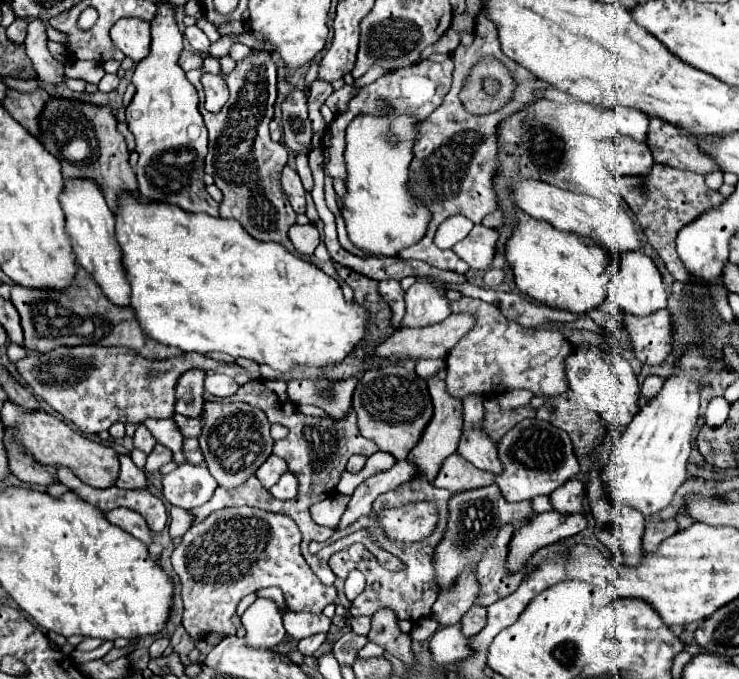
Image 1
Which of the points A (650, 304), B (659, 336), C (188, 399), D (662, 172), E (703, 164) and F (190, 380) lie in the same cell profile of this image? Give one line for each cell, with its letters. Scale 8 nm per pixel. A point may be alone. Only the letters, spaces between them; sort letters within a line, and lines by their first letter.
A
B
C F
D
E

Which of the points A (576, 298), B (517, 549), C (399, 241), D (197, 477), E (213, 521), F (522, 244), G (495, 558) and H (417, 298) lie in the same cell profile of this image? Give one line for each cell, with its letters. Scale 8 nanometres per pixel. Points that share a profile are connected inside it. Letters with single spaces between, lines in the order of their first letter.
A F
B
C
D
E
G
H

